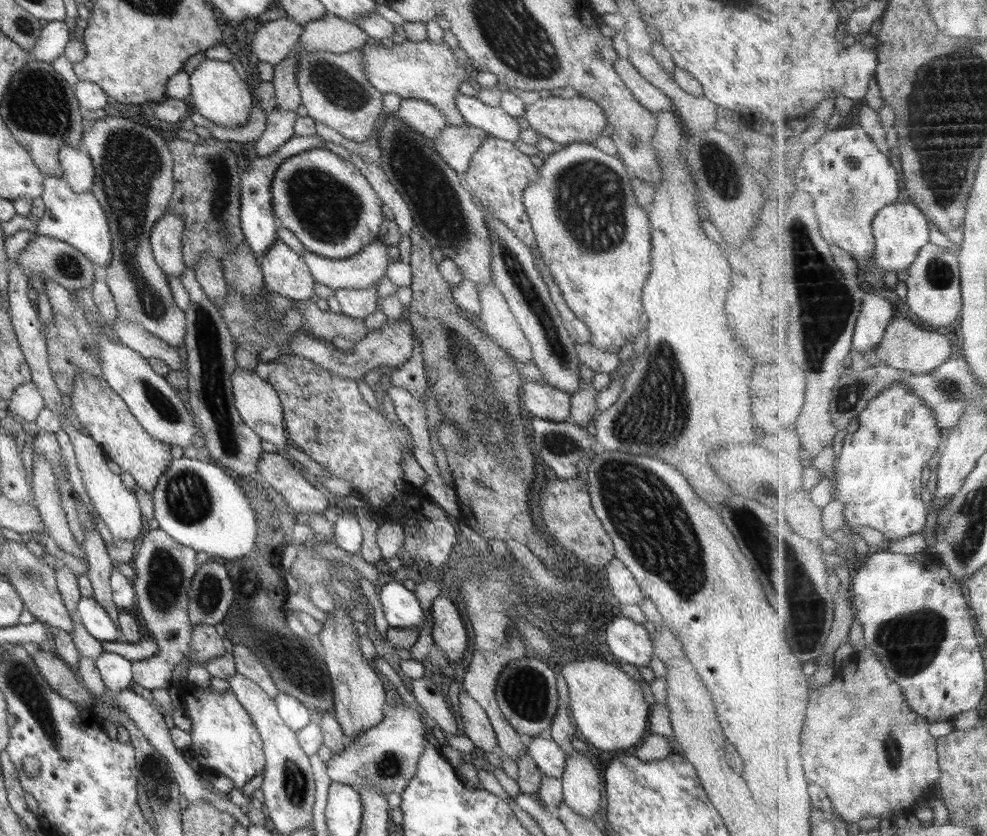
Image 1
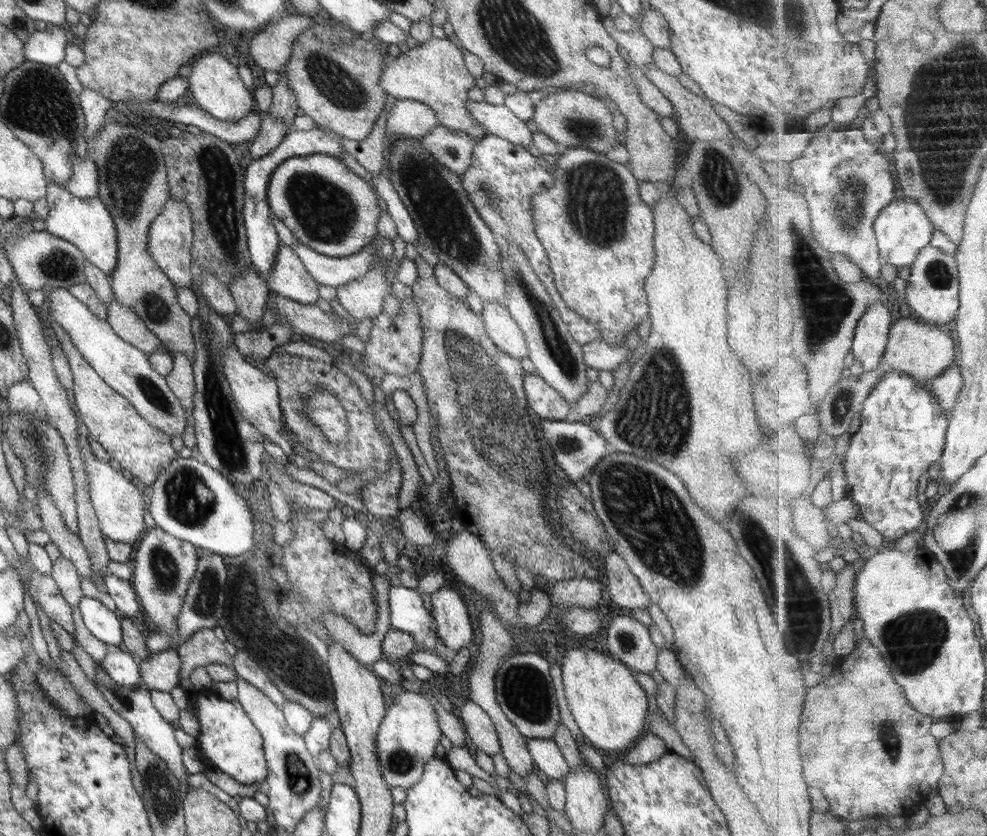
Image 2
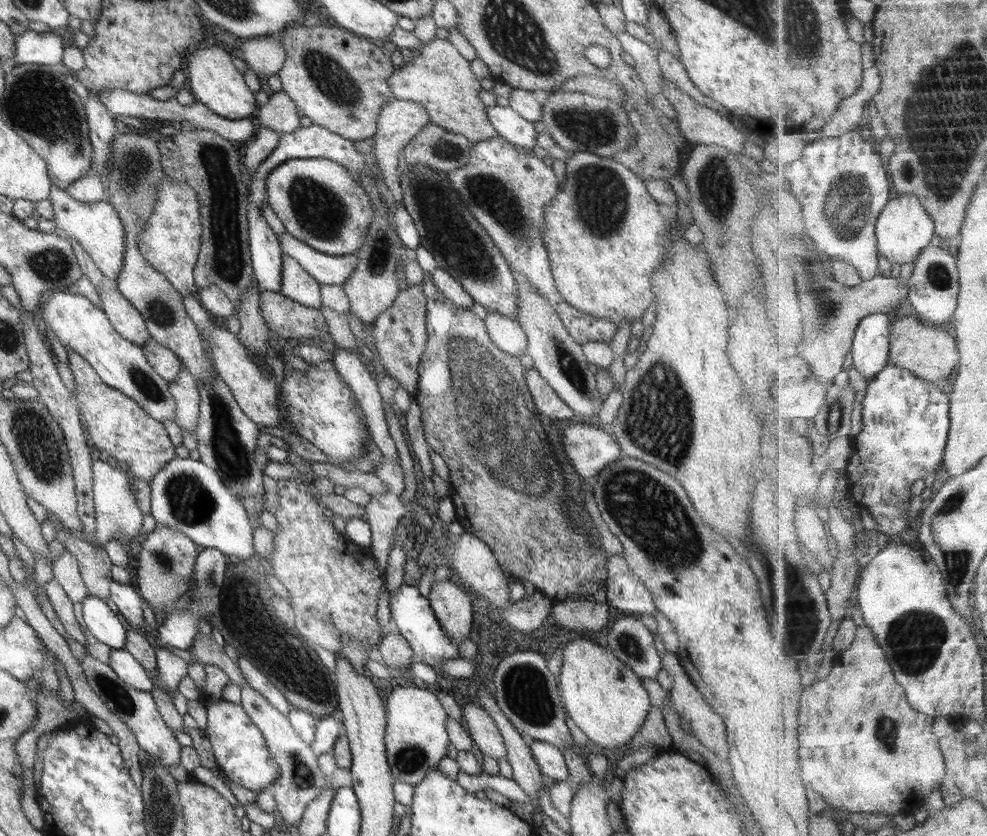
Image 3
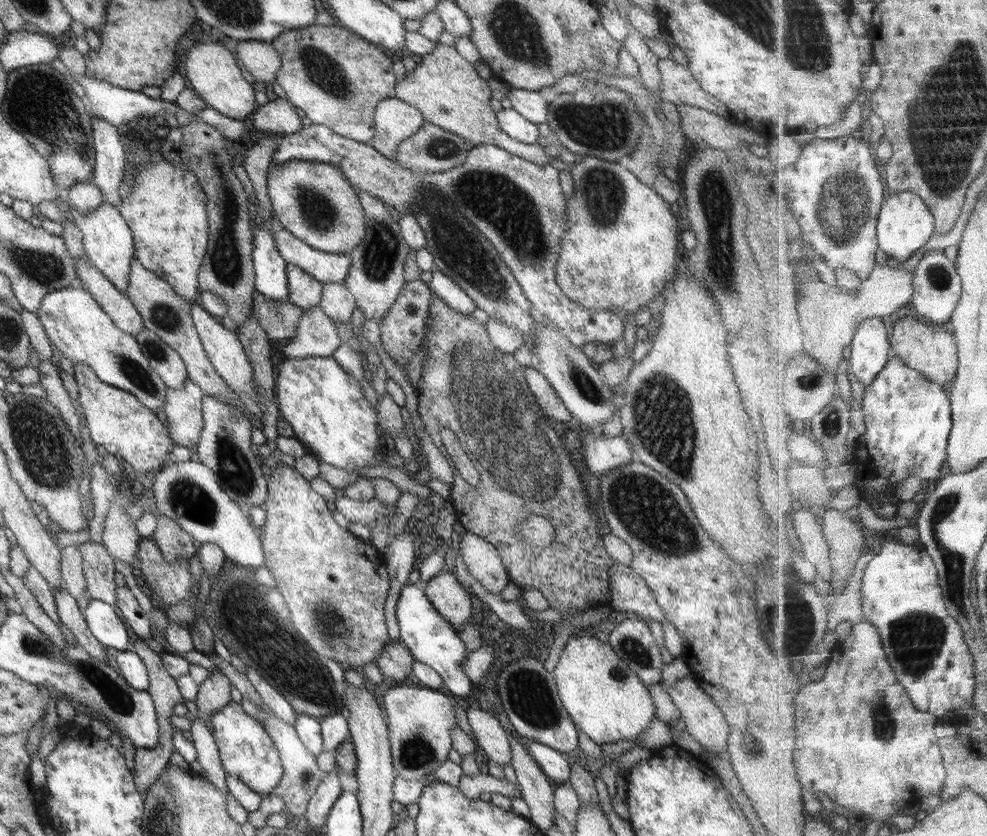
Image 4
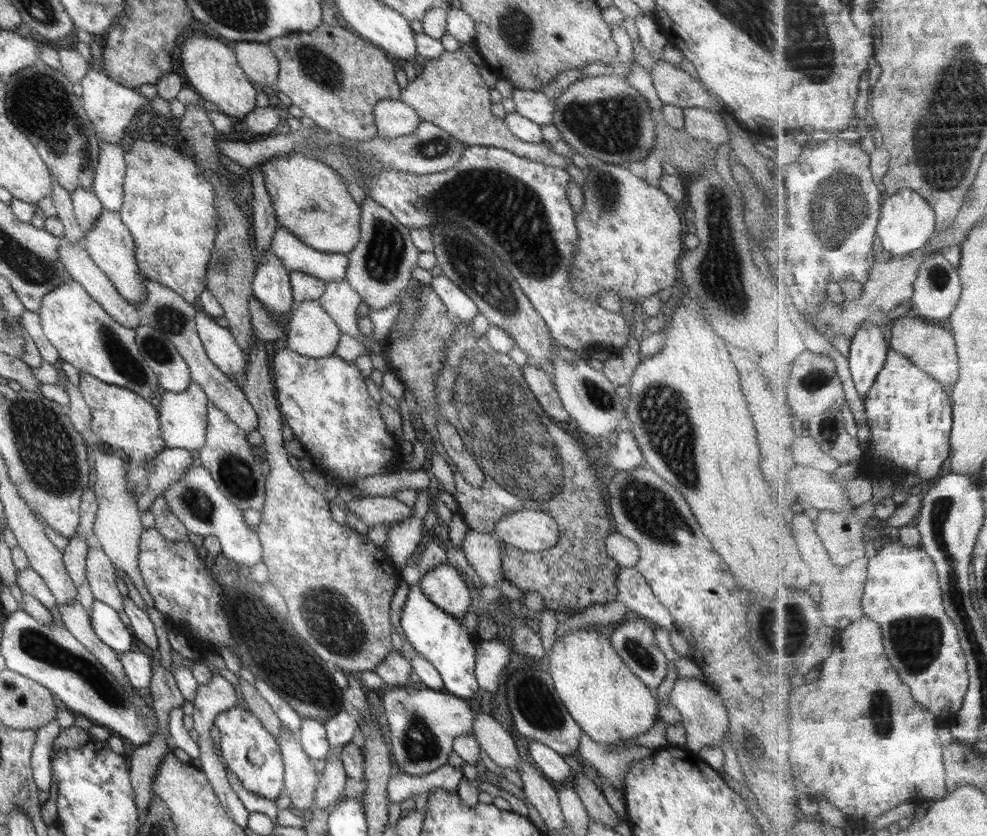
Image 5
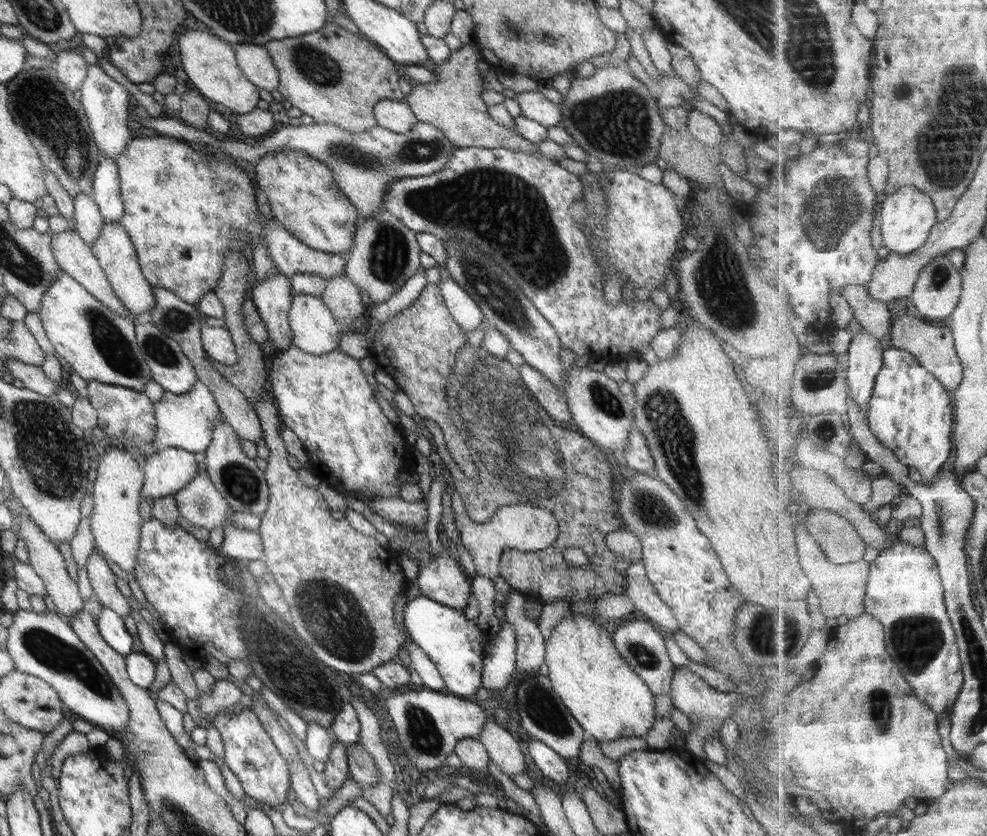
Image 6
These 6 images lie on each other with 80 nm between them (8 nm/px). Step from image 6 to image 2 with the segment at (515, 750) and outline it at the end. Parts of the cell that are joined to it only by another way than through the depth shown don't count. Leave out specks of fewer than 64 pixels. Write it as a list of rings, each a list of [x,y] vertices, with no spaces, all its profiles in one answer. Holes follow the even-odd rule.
[[[466,701],[457,709],[456,715],[460,719],[464,734],[471,738],[477,749],[493,758],[500,752],[494,726],[479,706],[474,702]]]

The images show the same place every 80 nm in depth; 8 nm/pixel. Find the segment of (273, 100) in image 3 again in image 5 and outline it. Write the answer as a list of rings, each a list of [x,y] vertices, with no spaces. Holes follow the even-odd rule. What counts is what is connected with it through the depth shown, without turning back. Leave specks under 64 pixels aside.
[[[255,107],[249,114],[244,116],[245,126],[247,130],[254,132],[257,135],[272,134],[275,128],[279,126],[281,120],[287,122],[289,132],[297,132],[300,127],[299,119],[294,118],[287,110],[278,107]]]

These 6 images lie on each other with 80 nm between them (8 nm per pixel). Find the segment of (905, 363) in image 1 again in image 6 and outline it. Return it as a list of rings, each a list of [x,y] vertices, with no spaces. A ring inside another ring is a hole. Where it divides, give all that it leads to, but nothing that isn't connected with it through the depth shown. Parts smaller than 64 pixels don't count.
[[[901,316],[893,324],[892,346],[901,350],[908,350],[931,374],[936,375],[947,390],[955,390],[964,380],[964,366],[956,349],[954,334],[951,327],[932,326],[926,324],[922,316]]]

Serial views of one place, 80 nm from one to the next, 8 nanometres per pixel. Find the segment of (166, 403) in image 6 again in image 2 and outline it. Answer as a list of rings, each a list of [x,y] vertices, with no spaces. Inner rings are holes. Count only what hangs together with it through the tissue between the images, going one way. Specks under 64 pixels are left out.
[[[183,353],[172,354],[172,367],[167,376],[164,376],[166,385],[177,397],[185,410],[191,410],[193,403],[193,379],[190,358]]]

